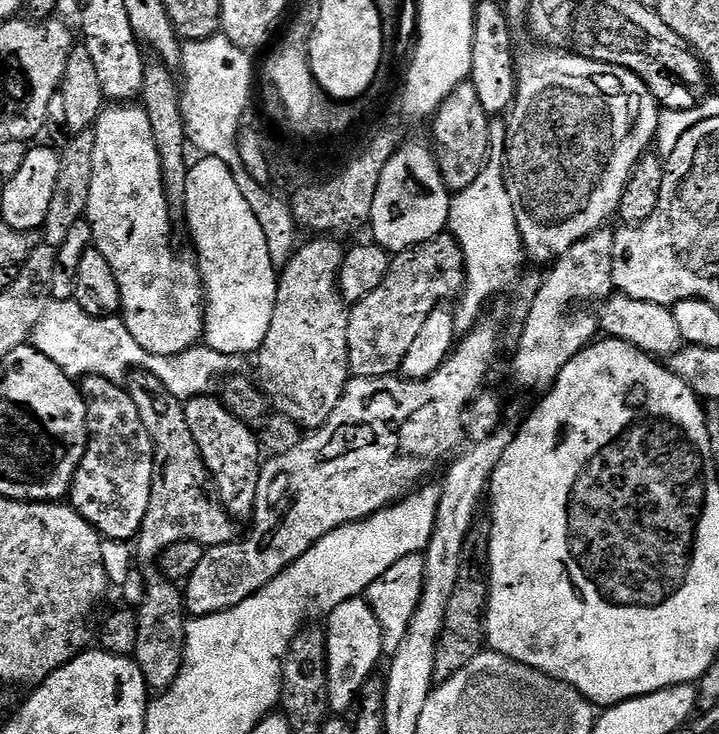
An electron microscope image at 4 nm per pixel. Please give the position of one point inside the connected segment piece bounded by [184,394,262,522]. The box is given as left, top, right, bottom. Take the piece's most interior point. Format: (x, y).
(231, 452)

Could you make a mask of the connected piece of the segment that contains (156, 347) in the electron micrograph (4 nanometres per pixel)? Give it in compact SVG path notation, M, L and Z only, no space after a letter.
M128 102L105 107L96 119L94 131L97 145L94 149L93 182L90 184L90 202L86 213L87 222L92 227L92 243L106 257L106 262L110 262L114 278L118 278L118 290L122 294L120 312L135 341L152 355L177 356L201 343L205 294L199 279L179 280L176 277L176 256L172 253L174 225L164 193L164 175L148 112L143 106L133 106Z

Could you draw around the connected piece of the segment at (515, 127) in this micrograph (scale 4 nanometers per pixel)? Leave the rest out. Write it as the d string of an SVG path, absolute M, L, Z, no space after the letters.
M540 46L533 52L521 57L518 66L518 83L516 85L515 103L510 109L507 117L508 125L508 147L504 150L504 181L506 190L510 194L510 202L516 208L515 218L518 222L520 237L524 241L524 249L529 257L536 260L555 261L562 257L568 250L578 242L582 242L590 234L601 231L608 219L615 217L620 211L622 196L626 186L630 182L632 172L640 164L640 157L645 155L653 147L656 139L656 131L659 129L659 116L662 111L661 101L634 74L625 68L619 68L606 62L591 60L589 56L572 52L559 52L561 49L556 46Z

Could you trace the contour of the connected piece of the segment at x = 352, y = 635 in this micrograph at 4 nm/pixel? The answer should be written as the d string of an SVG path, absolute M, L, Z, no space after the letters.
M357 598L342 602L333 612L327 613L328 637L328 707L333 713L344 714L357 703L364 684L373 679L376 663L382 660L380 623L367 599Z

